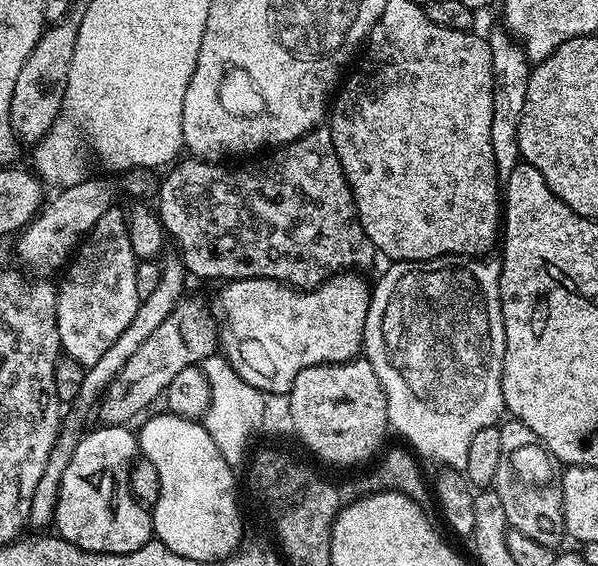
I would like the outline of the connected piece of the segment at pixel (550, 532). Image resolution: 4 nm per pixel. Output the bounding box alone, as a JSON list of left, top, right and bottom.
[493,418,567,548]

